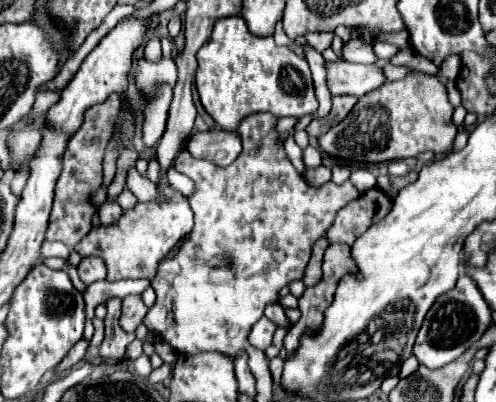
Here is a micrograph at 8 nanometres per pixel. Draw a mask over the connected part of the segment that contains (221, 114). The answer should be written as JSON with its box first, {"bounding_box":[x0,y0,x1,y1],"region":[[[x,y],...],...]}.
{"bounding_box":[196,15,316,131],"region":[[[240,15],[222,17],[214,23],[210,39],[200,47],[196,71],[196,89],[206,113],[224,129],[232,131],[252,113],[268,111],[276,117],[304,117],[316,113],[312,73],[308,61],[288,47],[274,43],[274,37],[256,37],[248,31]]]}

